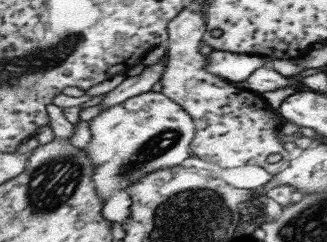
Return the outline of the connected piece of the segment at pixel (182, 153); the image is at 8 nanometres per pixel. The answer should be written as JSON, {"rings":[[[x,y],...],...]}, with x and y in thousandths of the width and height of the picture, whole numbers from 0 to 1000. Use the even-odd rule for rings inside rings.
{"rings":[[[450,376],[300,467],[272,504],[278,579],[251,616],[284,686],[278,756],[297,810],[324,831],[346,793],[379,789],[443,719],[547,686],[587,645],[581,587],[596,529],[575,471],[498,397]]]}

